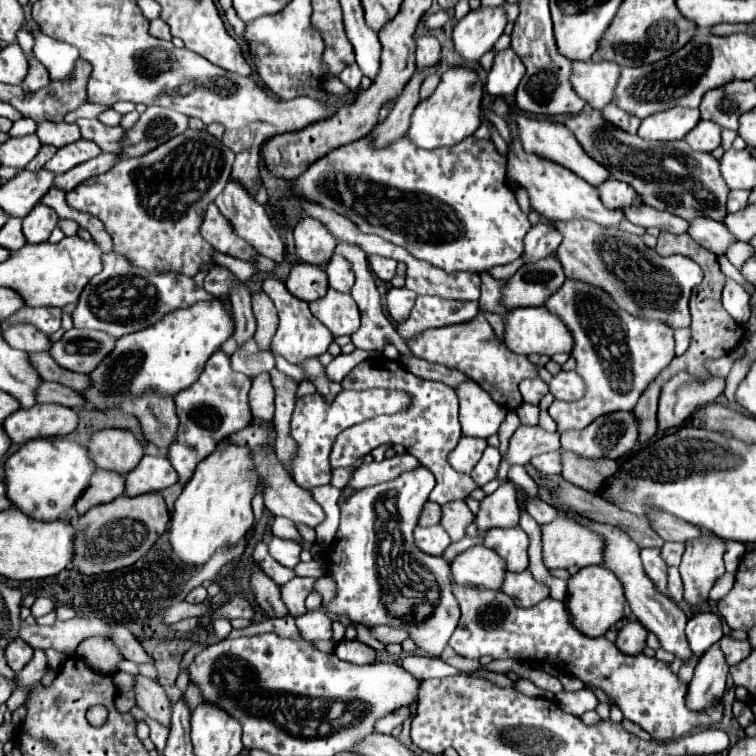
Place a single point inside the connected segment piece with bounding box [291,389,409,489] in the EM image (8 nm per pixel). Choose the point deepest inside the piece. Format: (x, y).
(315, 425)

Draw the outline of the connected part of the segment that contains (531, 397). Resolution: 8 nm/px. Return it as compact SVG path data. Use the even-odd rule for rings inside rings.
M537 377L537 379L525 379L525 381L521 381L519 391L521 391L521 397L523 397L525 403L539 405L541 397L549 391L549 387L547 387L547 385Z

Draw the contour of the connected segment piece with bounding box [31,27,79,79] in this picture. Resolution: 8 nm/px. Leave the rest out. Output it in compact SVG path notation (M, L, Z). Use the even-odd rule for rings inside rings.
M37 27L31 29L31 35L35 37L33 53L49 69L51 79L69 79L73 65L79 57L77 49L73 49L73 45L67 45L43 35Z

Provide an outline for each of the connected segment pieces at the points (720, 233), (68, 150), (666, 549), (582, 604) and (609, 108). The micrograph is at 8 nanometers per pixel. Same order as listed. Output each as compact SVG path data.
M699 217L697 221L689 221L689 223L691 223L689 235L703 249L709 249L715 255L725 255L727 247L737 241L721 221L713 221L713 219Z
M79 139L75 143L69 143L65 147L61 147L55 157L51 161L45 163L45 169L51 173L67 173L69 169L73 169L75 165L93 159L101 153L101 149L87 139Z
M665 543L661 547L661 557L667 565L679 565L681 561L681 553L683 553L685 545L683 543Z
M601 565L593 567L583 567L575 575L569 577L567 581L567 597L565 597L565 607L569 611L569 619L587 637L601 637L605 631L615 625L619 619L623 619L623 605L625 605L625 595L621 589L621 583L613 573L609 573Z
M613 103L605 105L605 109L601 109L601 115L605 121L609 121L613 127L617 129L625 129L625 133L637 133L641 119L629 115L629 113L621 113L621 109L617 109Z

